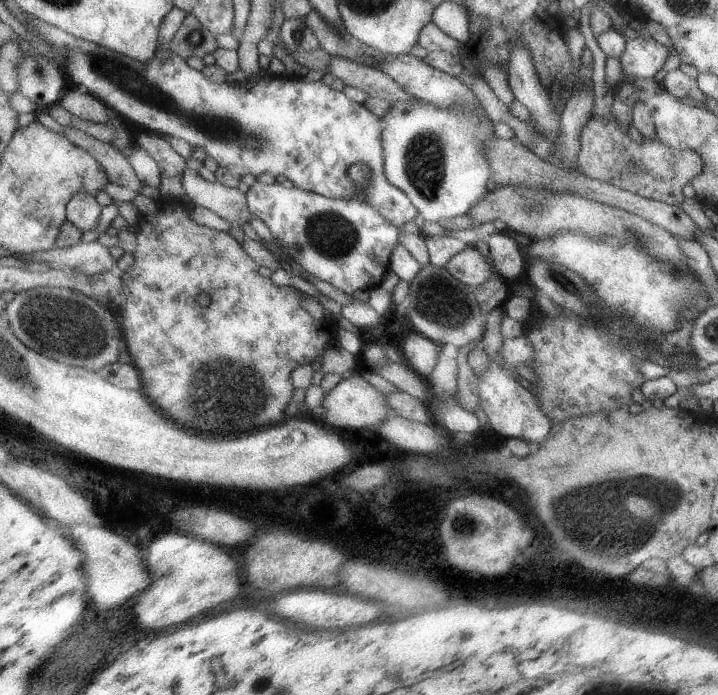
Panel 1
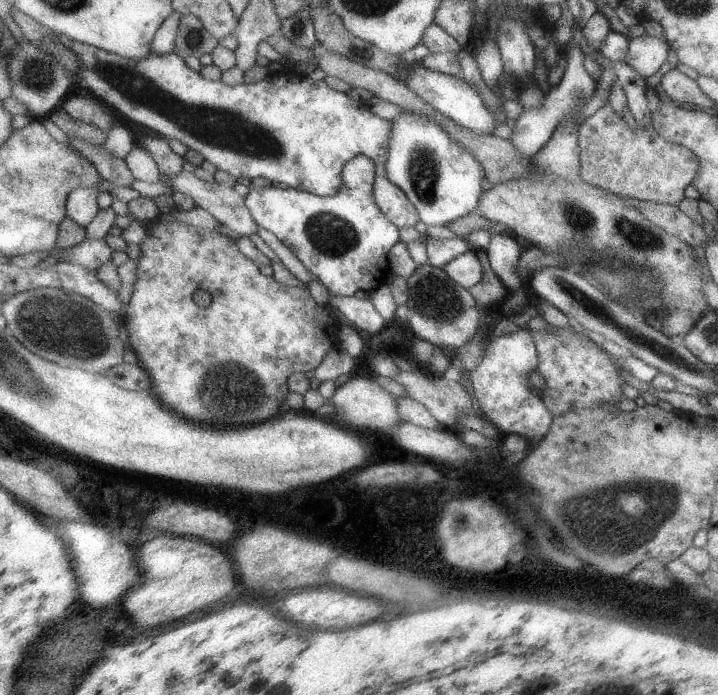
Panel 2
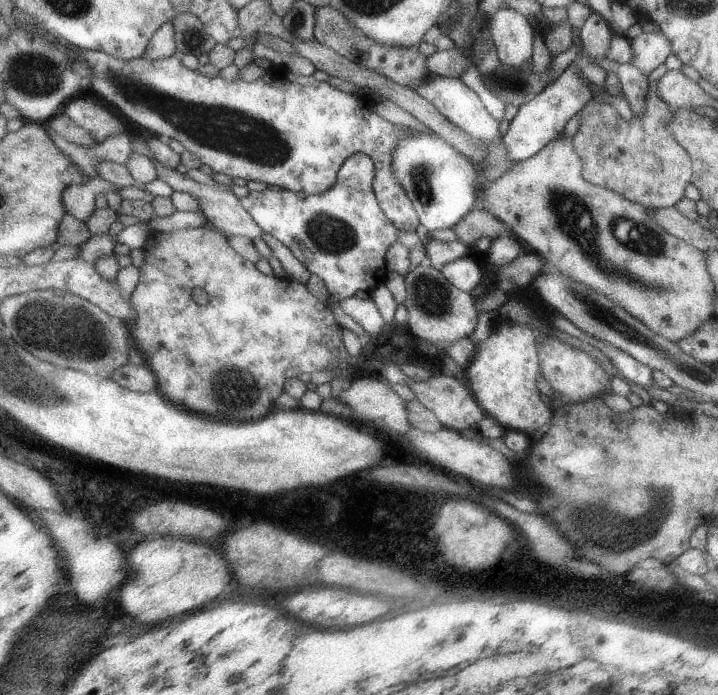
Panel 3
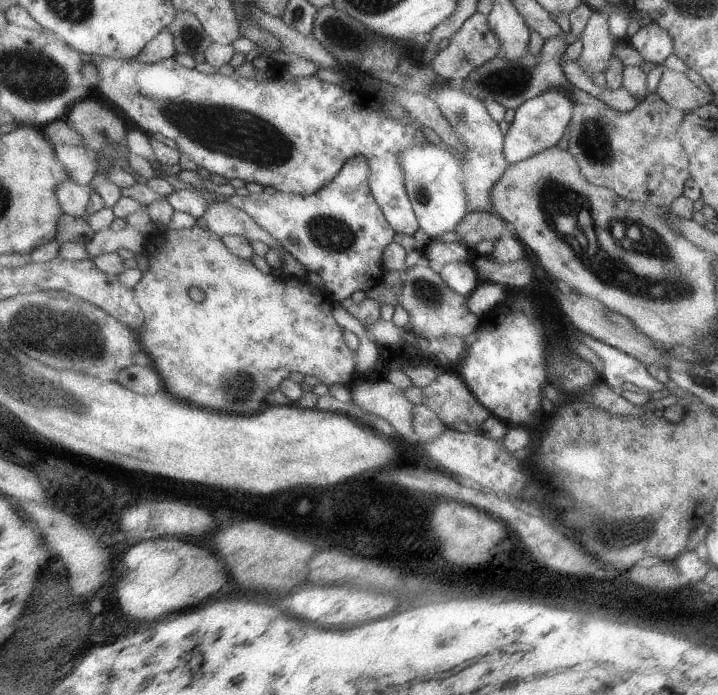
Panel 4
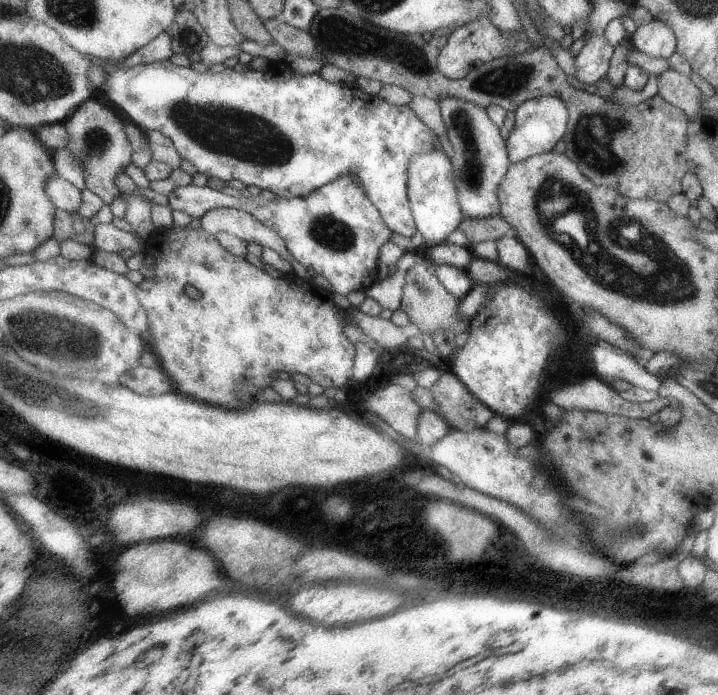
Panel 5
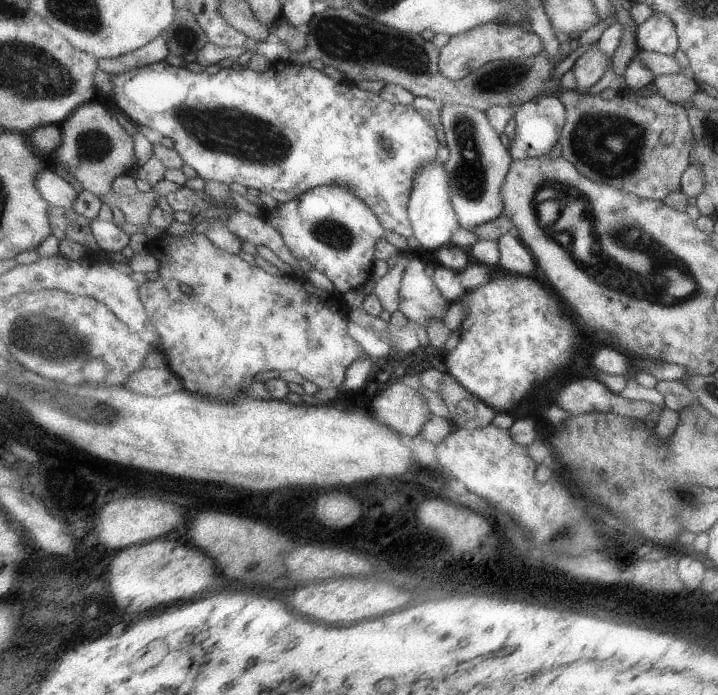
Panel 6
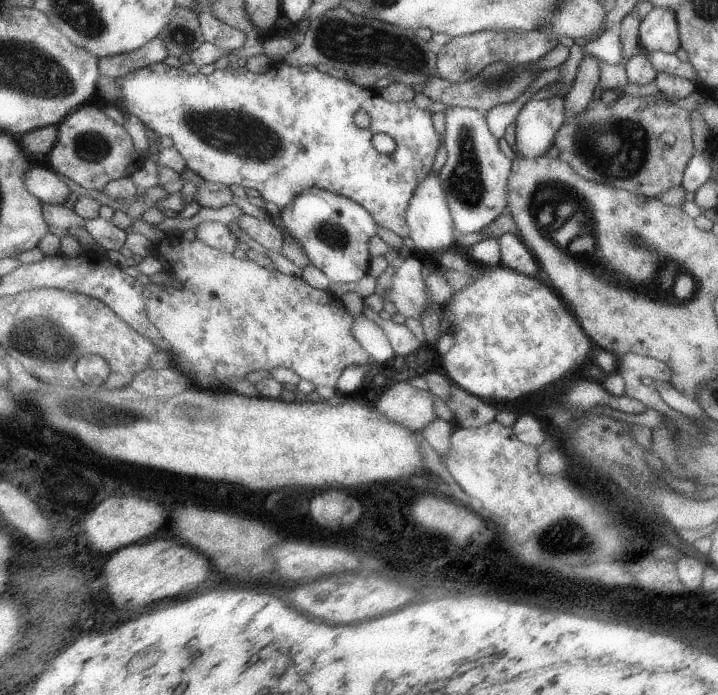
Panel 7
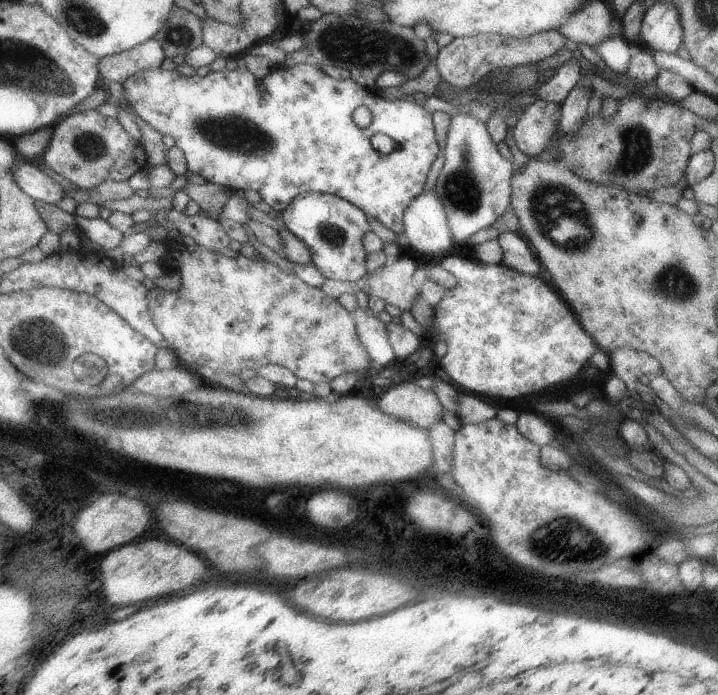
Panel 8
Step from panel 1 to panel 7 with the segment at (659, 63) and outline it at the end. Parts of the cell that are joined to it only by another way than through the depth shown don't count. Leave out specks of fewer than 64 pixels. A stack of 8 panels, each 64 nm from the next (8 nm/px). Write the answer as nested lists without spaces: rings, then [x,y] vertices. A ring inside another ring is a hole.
[[[652,8],[639,26],[641,49],[674,54],[680,47],[676,16],[668,8]]]

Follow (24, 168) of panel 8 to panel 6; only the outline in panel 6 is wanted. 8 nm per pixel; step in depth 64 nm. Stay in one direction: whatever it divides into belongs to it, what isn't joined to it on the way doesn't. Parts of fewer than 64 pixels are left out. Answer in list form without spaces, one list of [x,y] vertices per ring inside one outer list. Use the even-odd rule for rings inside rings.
[[[49,169],[40,172],[39,188],[40,192],[52,202],[52,205],[68,210],[76,208],[81,193],[74,184],[58,174],[58,171],[54,172],[54,170]]]

